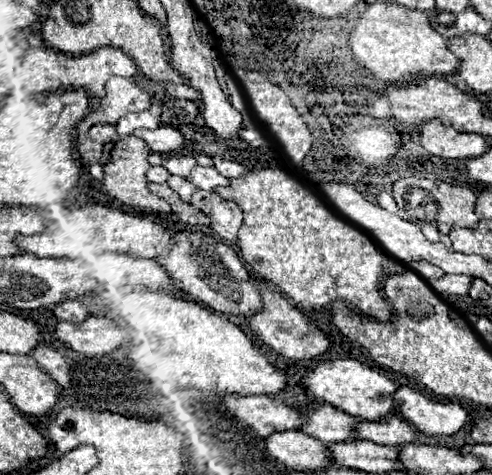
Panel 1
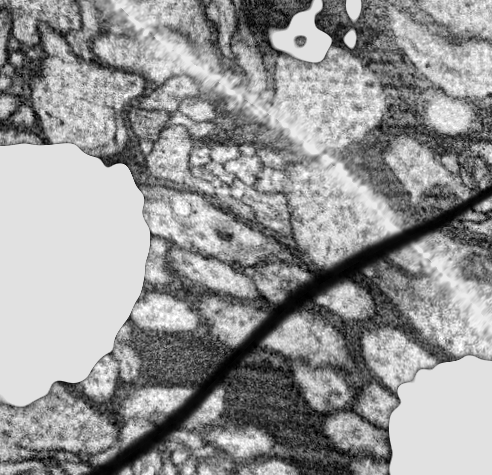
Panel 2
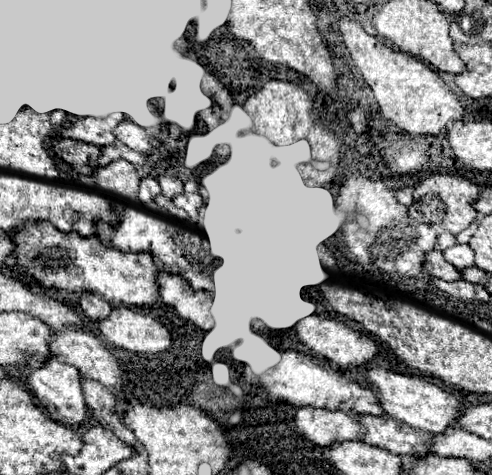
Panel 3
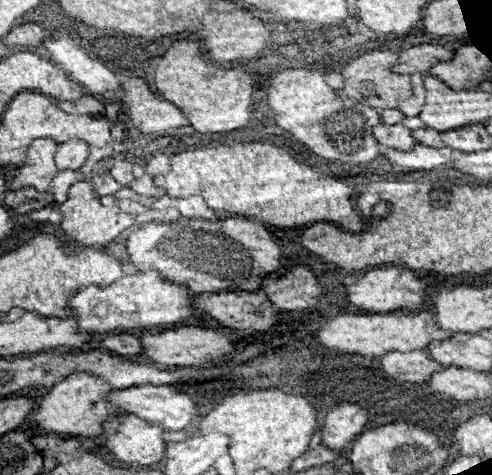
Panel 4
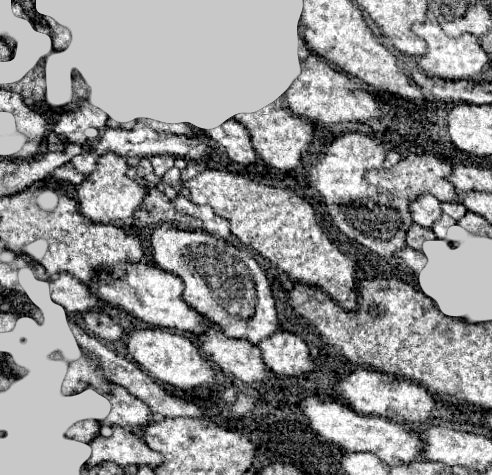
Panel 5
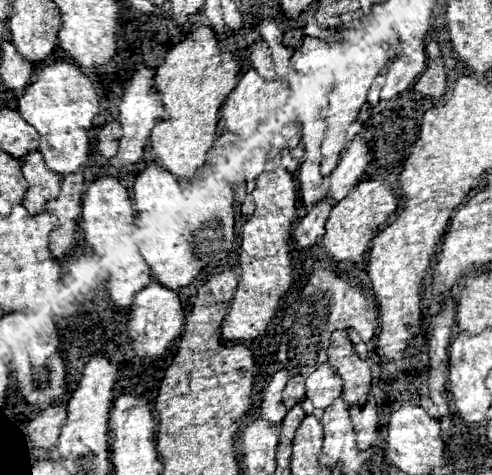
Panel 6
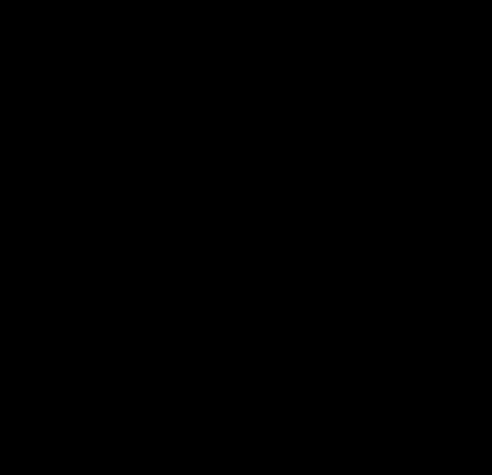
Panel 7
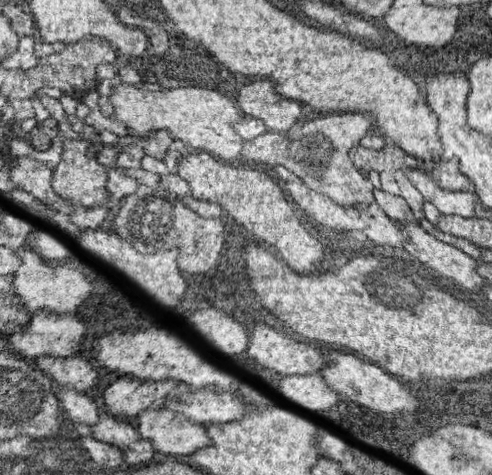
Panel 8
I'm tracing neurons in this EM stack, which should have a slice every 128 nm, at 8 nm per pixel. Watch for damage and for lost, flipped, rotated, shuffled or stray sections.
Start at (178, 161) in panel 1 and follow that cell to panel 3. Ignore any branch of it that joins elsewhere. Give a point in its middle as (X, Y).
(170, 186)

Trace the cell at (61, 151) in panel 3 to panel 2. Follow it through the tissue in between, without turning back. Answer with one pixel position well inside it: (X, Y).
(148, 125)

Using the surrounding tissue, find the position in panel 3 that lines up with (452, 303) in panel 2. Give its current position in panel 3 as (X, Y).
(434, 335)

